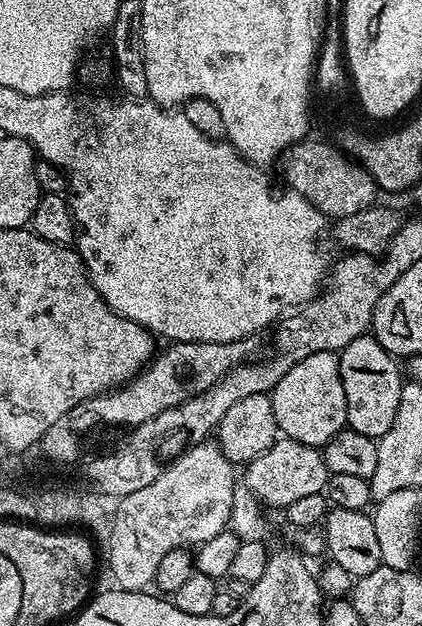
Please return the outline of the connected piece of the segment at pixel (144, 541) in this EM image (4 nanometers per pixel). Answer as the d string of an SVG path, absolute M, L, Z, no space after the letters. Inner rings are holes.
M215 441L194 443L188 449L182 450L170 463L173 464L170 467L168 464L160 477L151 481L147 489L135 489L135 493L127 493L120 514L115 516L114 529L107 539L109 571L117 582L114 584L122 591L146 590L150 586L148 583L152 584L156 580L159 565L163 557L167 557L167 553L203 544L230 526L232 499L235 494L235 467L221 452L220 445Z

